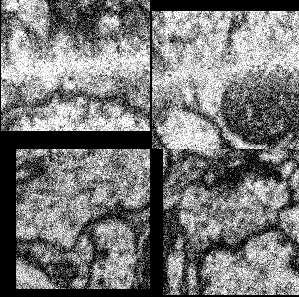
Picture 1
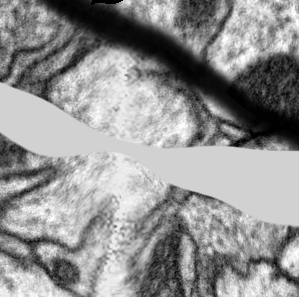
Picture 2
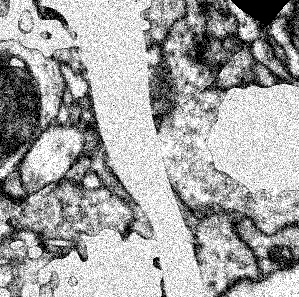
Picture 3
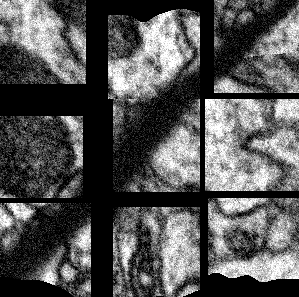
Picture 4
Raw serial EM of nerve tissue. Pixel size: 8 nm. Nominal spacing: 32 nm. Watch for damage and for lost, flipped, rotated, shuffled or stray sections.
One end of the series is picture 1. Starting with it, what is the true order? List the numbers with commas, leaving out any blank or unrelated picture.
1, 2, 3, 4

